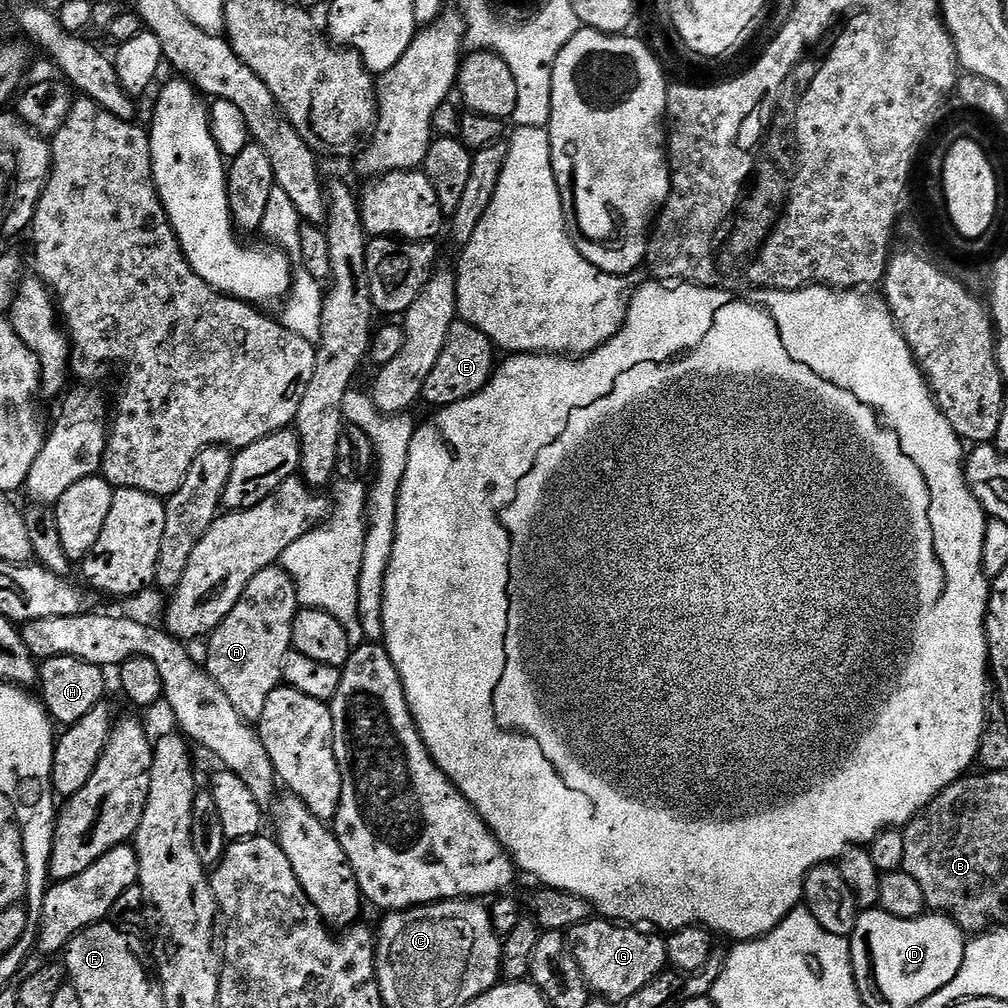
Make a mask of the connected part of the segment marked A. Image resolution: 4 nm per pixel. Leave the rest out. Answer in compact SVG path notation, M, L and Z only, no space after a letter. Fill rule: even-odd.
M273 566L254 574L248 589L244 591L242 603L234 606L232 613L225 618L224 623L216 627L211 633L208 644L208 664L206 670L226 690L234 708L242 714L242 718L249 722L259 722L264 716L266 702L274 690L284 684L284 667L288 662L288 655L294 651L294 622L301 610L300 595L296 592L296 583L283 566Z

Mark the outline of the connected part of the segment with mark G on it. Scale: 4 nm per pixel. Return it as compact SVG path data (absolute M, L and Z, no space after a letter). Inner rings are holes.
M593 918L571 929L570 942L584 971L584 979L597 997L613 1002L629 1000L669 967L667 939L648 932L651 931L607 918Z

